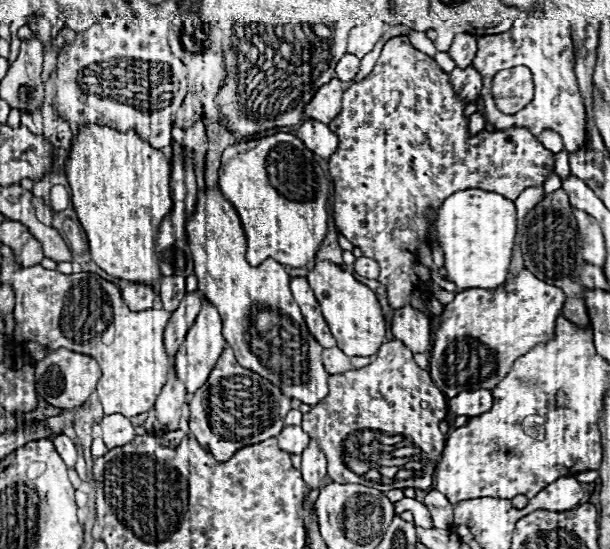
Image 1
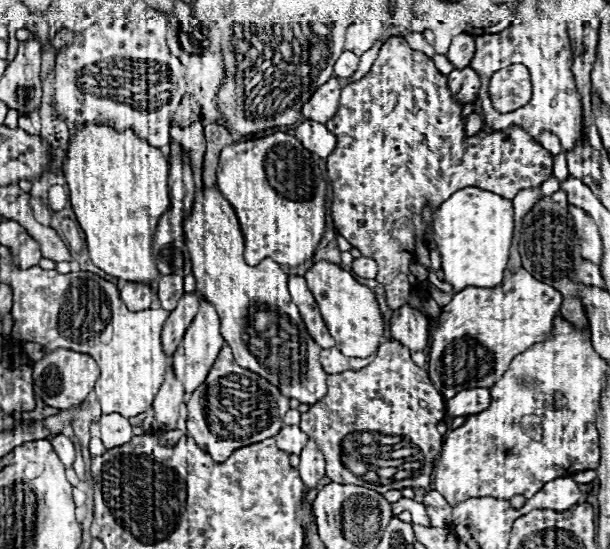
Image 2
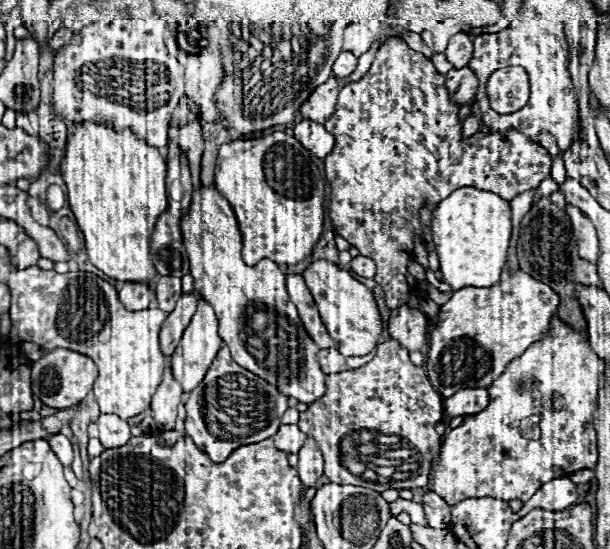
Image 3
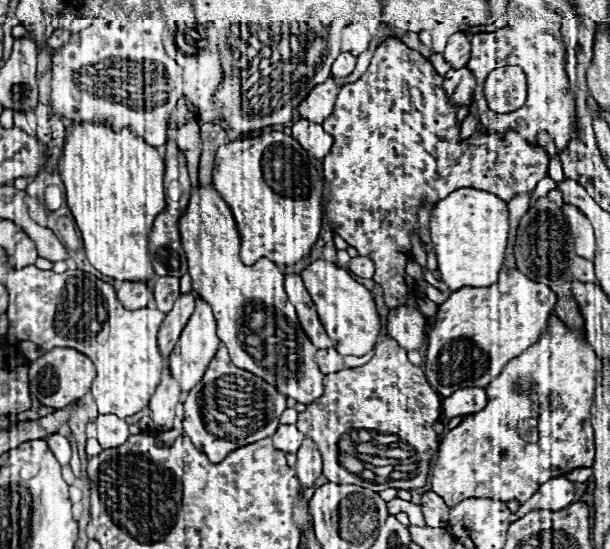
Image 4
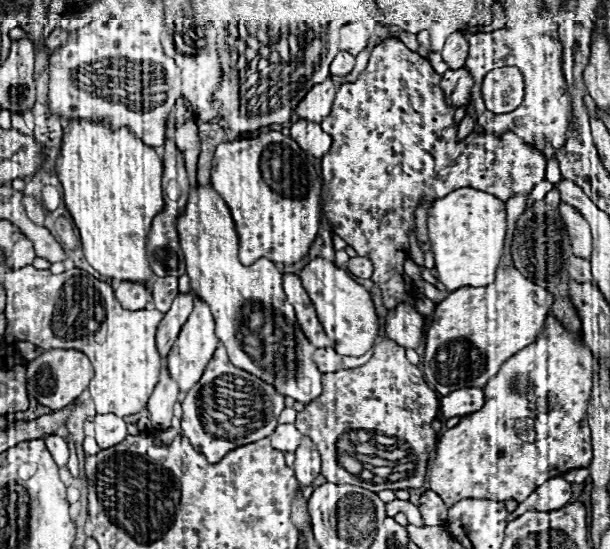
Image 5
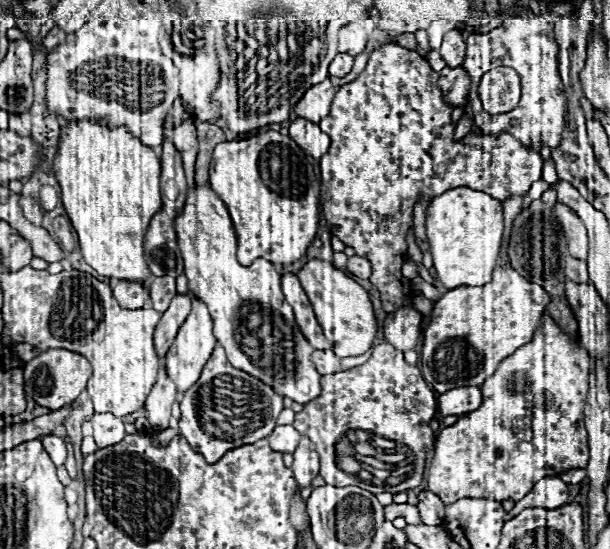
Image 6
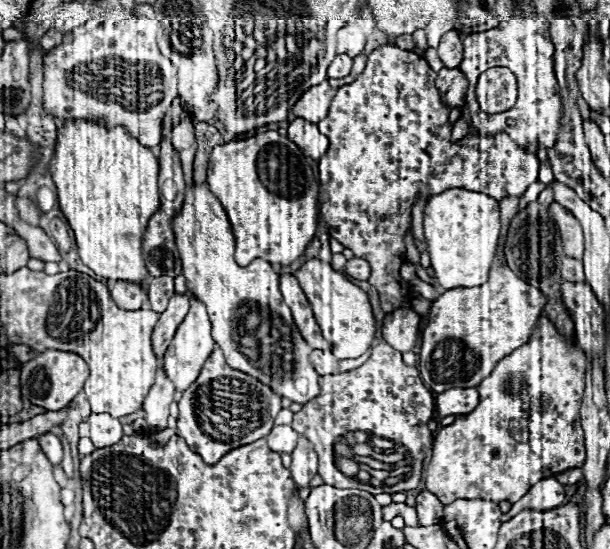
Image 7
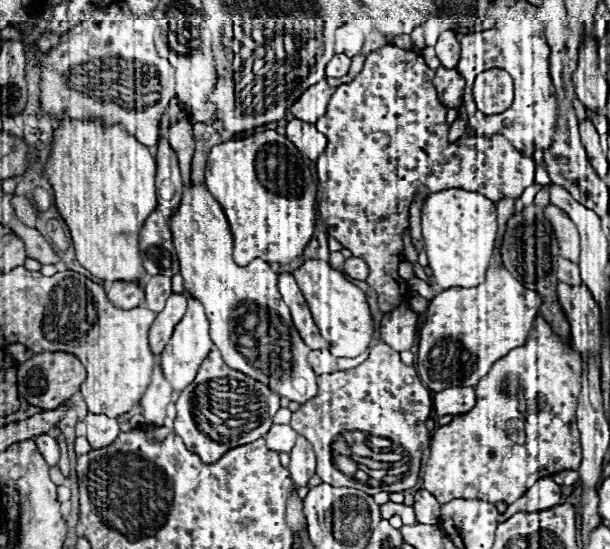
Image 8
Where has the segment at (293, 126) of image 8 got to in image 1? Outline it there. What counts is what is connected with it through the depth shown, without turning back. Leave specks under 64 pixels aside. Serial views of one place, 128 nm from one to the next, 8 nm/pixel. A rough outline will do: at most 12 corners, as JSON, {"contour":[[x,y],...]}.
{"contour":[[306,120],[295,136],[308,150],[330,158],[338,136],[326,124]]}

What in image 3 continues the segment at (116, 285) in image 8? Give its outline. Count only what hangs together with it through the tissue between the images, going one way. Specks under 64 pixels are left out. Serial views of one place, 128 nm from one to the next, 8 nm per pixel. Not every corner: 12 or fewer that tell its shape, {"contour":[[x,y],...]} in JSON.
{"contour":[[126,282],[118,294],[128,310],[146,310],[146,284]]}

